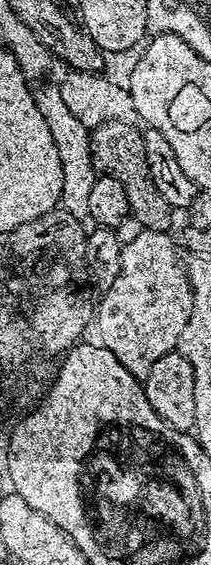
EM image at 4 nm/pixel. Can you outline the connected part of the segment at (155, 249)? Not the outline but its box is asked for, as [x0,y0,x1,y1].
[96,229,194,379]

